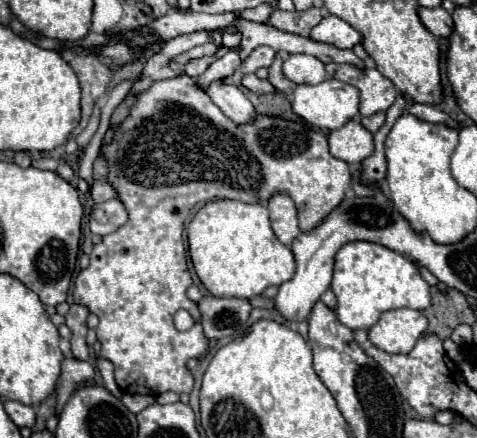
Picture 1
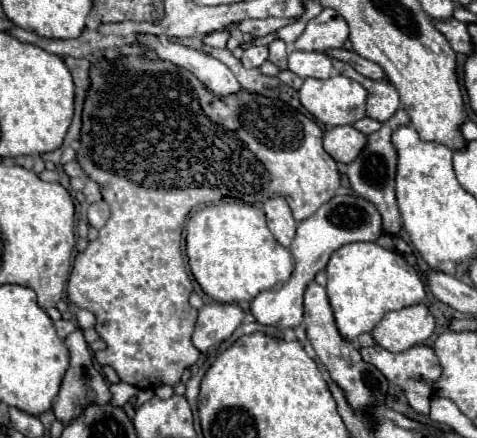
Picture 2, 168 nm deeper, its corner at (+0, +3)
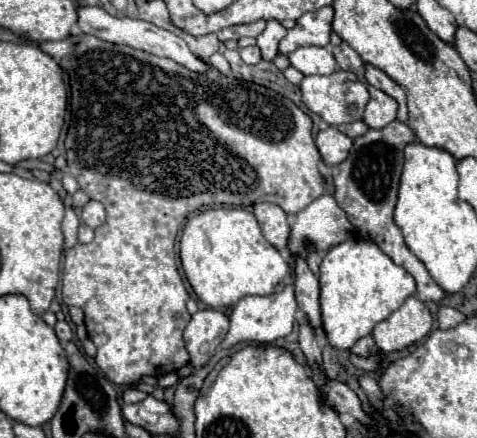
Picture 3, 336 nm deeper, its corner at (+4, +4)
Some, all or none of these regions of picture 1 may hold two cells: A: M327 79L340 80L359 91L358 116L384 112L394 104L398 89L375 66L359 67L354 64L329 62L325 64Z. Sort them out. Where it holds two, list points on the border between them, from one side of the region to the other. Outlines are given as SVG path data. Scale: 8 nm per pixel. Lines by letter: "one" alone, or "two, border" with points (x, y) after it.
A: one

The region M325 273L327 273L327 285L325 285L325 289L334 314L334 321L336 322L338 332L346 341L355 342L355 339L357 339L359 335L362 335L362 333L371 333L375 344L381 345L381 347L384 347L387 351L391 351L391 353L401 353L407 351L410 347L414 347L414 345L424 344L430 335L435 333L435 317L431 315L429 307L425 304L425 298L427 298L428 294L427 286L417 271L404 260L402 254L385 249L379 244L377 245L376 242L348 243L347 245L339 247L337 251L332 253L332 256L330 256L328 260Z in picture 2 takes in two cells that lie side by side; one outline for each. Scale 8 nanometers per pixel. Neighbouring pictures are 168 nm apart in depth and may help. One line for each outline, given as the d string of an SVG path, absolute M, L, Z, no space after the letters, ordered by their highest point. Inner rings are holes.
M354 242L339 247L330 256L325 273L327 273L325 289L334 321L338 332L346 341L355 342L362 333L371 333L384 314L425 302L428 294L423 278L404 260L404 256L396 251L385 249L376 242Z
M425 302L389 311L371 331L375 344L391 353L401 353L414 345L424 344L434 333L435 317Z

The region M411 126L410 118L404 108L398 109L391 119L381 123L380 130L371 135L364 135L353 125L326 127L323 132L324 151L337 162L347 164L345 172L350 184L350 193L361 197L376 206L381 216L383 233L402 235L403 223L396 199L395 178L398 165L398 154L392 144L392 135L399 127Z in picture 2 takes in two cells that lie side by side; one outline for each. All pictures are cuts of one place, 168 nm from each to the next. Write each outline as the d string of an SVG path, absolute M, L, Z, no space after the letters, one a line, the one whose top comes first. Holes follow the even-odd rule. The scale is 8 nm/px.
M404 108L398 109L391 119L381 123L380 130L367 135L367 142L360 154L352 163L347 164L345 172L350 184L350 193L361 197L376 206L381 216L383 233L388 235L402 235L403 223L396 199L395 178L398 165L398 154L392 144L392 135L399 127L411 126L410 118Z
M353 125L326 127L323 132L324 151L337 162L349 164L358 157L367 142L367 135Z

